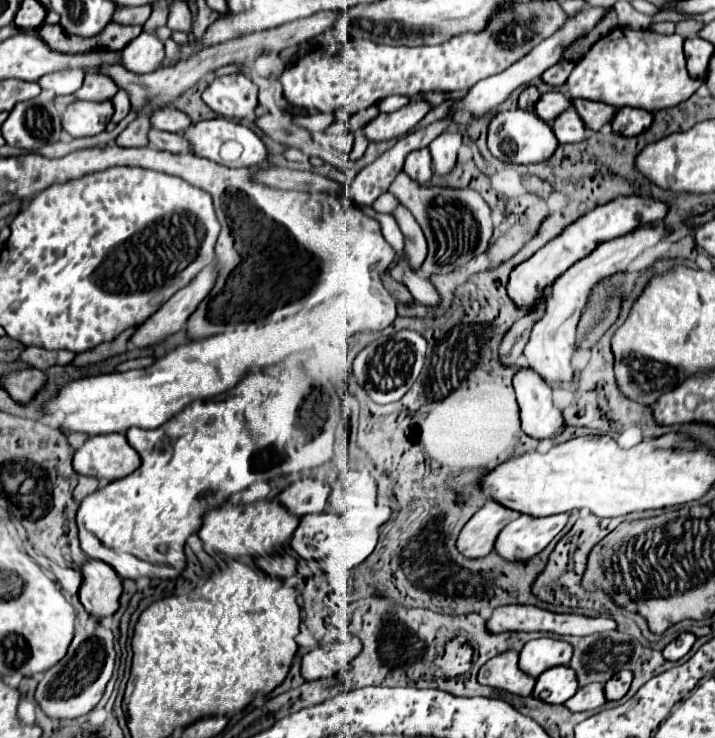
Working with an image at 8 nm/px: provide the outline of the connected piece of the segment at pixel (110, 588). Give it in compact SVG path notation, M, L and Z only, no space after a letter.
M88 558L80 572L84 582L78 594L84 608L98 618L112 616L118 610L118 598L122 594L122 582L116 570L112 570L112 566L104 564L102 560Z

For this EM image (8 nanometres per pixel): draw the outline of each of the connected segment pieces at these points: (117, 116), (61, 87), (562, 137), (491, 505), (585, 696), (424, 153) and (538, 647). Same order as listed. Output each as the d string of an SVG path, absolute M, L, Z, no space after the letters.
M120 90L114 98L112 98L112 104L114 104L114 116L112 116L112 122L120 122L122 118L126 118L126 114L130 112L130 96L126 90Z
M62 70L56 74L48 74L40 78L42 90L50 90L56 96L62 94L74 94L84 82L84 72L82 70Z
M568 108L564 114L560 114L560 118L556 118L552 128L560 144L586 140L586 124L582 122L582 118L574 108Z
M488 500L482 510L478 510L458 536L458 550L468 558L480 558L494 550L496 538L504 526L522 514L502 506L496 500Z
M592 682L588 686L582 686L568 702L566 708L572 712L584 712L584 710L594 710L606 702L604 696L604 684Z
M420 148L420 150L414 150L412 154L408 154L408 158L404 162L404 172L414 182L418 182L420 186L430 184L430 180L432 180L432 156L430 156L430 150Z
M538 638L530 640L520 652L520 668L526 674L534 674L534 678L560 664L568 664L572 658L572 644L558 638Z

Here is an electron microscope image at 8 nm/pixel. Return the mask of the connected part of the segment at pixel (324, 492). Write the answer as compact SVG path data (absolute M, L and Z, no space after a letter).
M302 478L298 482L292 482L284 492L276 496L278 502L286 506L288 512L300 516L306 514L320 514L328 506L328 496L332 494L330 484L318 480L318 478Z

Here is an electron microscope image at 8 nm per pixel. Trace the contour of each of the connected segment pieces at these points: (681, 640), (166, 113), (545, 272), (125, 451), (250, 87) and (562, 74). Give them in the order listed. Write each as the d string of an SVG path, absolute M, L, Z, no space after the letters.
M682 632L676 640L672 640L672 642L662 650L664 658L666 658L666 660L672 660L672 662L678 662L682 656L686 656L686 654L690 652L694 640L696 640L696 636L694 636L692 632Z
M158 110L152 116L152 126L164 132L184 132L190 126L190 118L180 110Z
M620 196L620 198L616 198L616 200L612 200L604 206L598 206L594 210L590 210L588 214L580 216L576 222L566 226L560 236L552 238L534 256L524 260L522 264L518 264L510 272L510 280L508 280L510 298L522 310L532 308L532 304L536 304L540 300L542 290L546 286L550 286L554 282L554 278L558 278L562 272L566 272L574 262L588 256L600 242L612 240L616 236L624 236L632 230L636 230L642 224L658 222L666 216L666 212L668 212L668 208L666 208L664 202L656 202L656 200L648 200L648 198L640 198L640 196Z
M100 434L100 436L90 436L82 448L76 450L74 454L74 470L86 476L96 476L96 478L104 478L108 482L118 480L122 476L132 474L138 466L140 466L140 456L138 452L128 444L124 434Z
M226 74L216 76L212 84L204 90L202 100L224 118L252 118L258 90L256 84L244 74Z
M558 62L558 64L554 64L552 68L548 68L544 74L542 74L542 80L546 82L546 84L550 84L550 86L562 86L564 82L566 82L566 78L570 76L570 72L572 72L572 68L574 68L574 62Z

